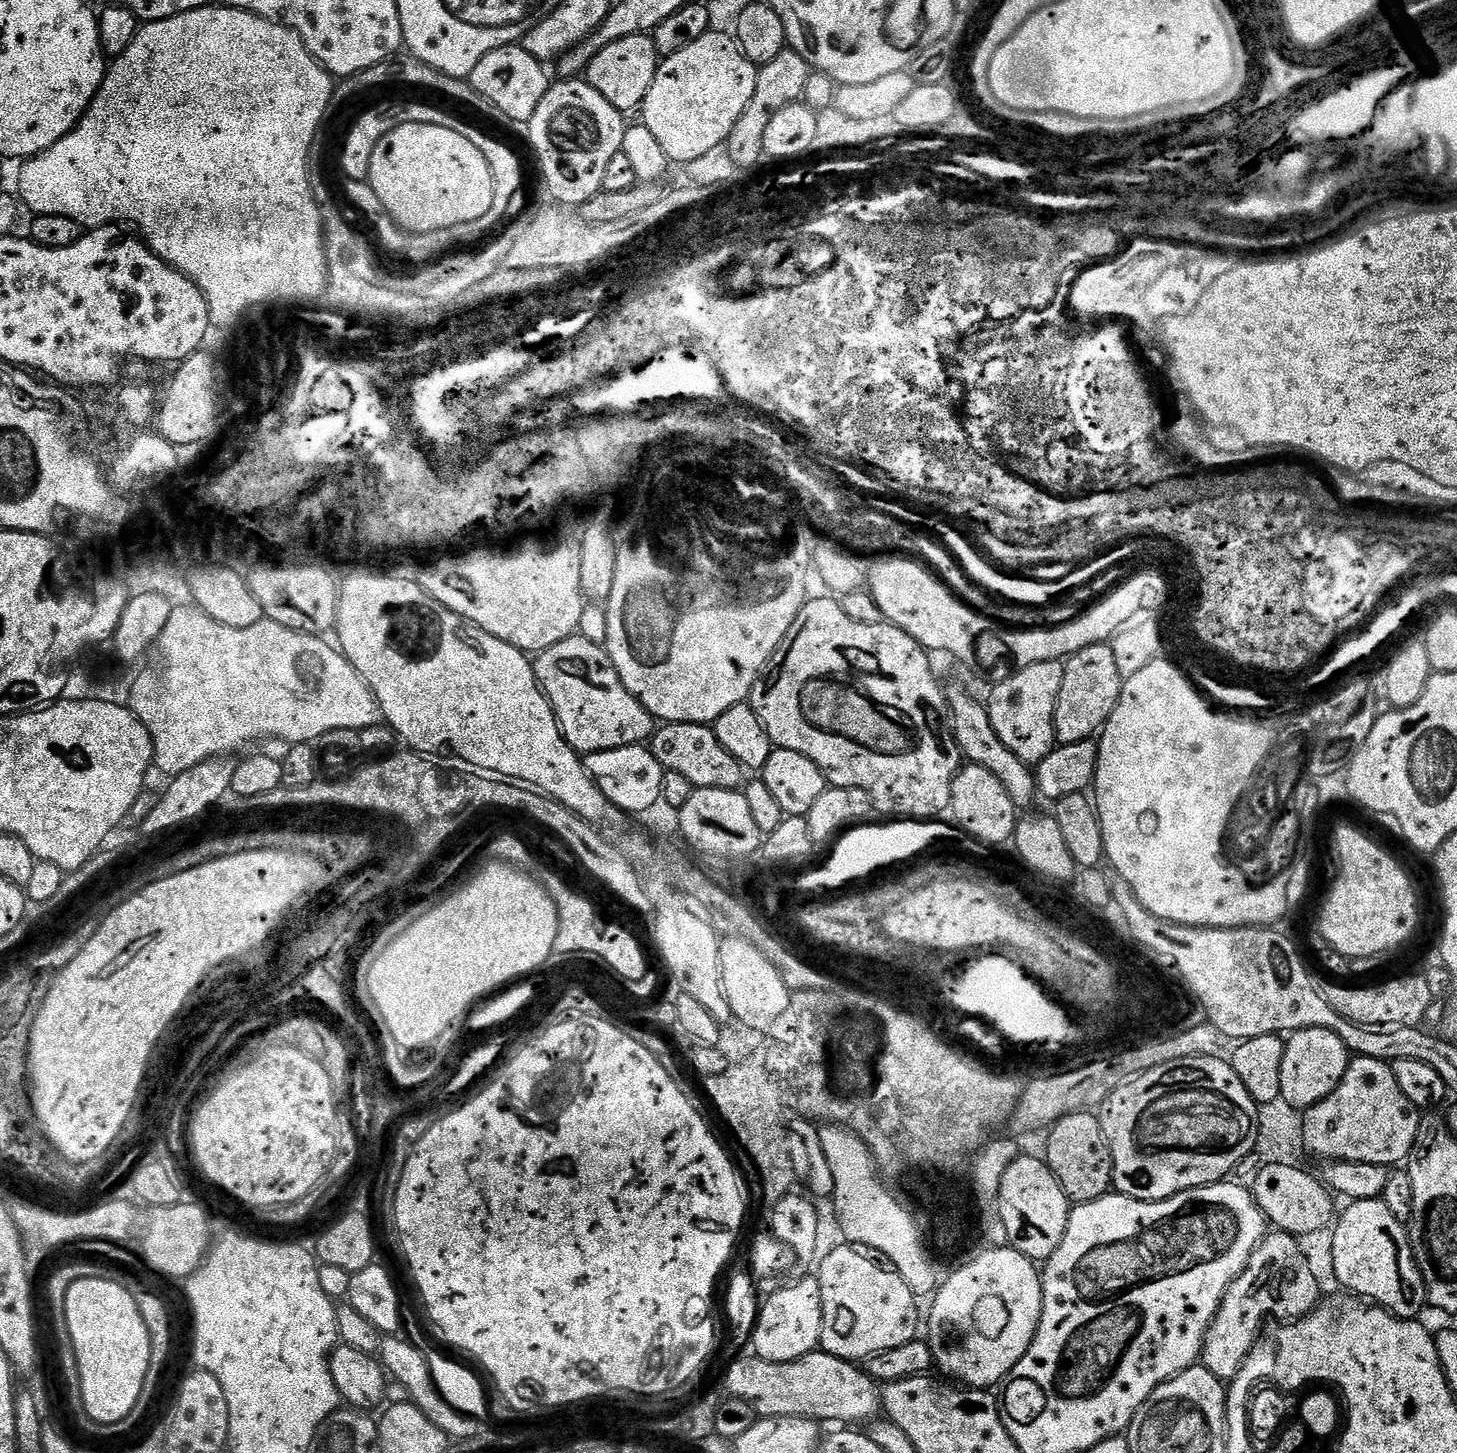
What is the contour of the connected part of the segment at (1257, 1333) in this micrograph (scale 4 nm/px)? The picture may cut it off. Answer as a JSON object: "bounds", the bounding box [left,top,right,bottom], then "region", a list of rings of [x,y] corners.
{"bounds":[1203,1231,1320,1382],"region":[[[1269,1231],[1250,1254],[1246,1270],[1226,1290],[1204,1336],[1203,1350],[1207,1367],[1220,1380],[1231,1382],[1240,1372],[1248,1351],[1262,1335],[1267,1316],[1277,1316],[1280,1322],[1292,1322],[1308,1315],[1320,1303],[1320,1284],[1312,1277],[1312,1268],[1300,1244],[1301,1241],[1288,1232]]]}

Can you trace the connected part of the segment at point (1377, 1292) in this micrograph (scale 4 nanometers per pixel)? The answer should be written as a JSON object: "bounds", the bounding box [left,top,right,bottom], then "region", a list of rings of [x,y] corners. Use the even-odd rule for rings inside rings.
{"bounds":[1332,1198,1426,1320],"region":[[[1377,1198],[1374,1200],[1354,1200],[1347,1205],[1348,1209],[1344,1213],[1339,1213],[1338,1219],[1335,1221],[1332,1232],[1332,1272],[1336,1275],[1336,1280],[1341,1284],[1345,1293],[1351,1294],[1356,1298],[1363,1298],[1365,1301],[1371,1302],[1373,1305],[1384,1308],[1388,1312],[1391,1312],[1393,1316],[1399,1316],[1402,1320],[1415,1320],[1426,1305],[1426,1297],[1424,1294],[1424,1279],[1422,1274],[1418,1270],[1418,1266],[1414,1262],[1412,1257],[1412,1248],[1408,1245],[1408,1233],[1405,1225],[1398,1222],[1398,1218],[1394,1218],[1394,1214],[1390,1214],[1390,1210],[1386,1210],[1383,1199]]]}

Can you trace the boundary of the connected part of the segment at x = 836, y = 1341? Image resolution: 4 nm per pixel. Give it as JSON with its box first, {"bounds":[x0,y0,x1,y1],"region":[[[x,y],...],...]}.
{"bounds":[818,1247,918,1362],"region":[[[843,1247],[830,1249],[818,1271],[822,1294],[820,1348],[843,1360],[863,1362],[882,1350],[894,1350],[894,1346],[906,1346],[917,1339],[918,1298],[910,1286],[891,1267],[875,1264],[859,1247]]]}

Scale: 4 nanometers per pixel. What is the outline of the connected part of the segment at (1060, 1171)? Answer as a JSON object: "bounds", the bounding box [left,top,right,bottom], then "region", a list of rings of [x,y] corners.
{"bounds":[1047,1111,1112,1205],"region":[[[1091,1111],[1075,1112],[1063,1116],[1058,1123],[1047,1129],[1048,1169],[1058,1178],[1062,1190],[1073,1205],[1085,1204],[1109,1195],[1112,1183],[1112,1155],[1110,1146],[1102,1134],[1099,1115]]]}

